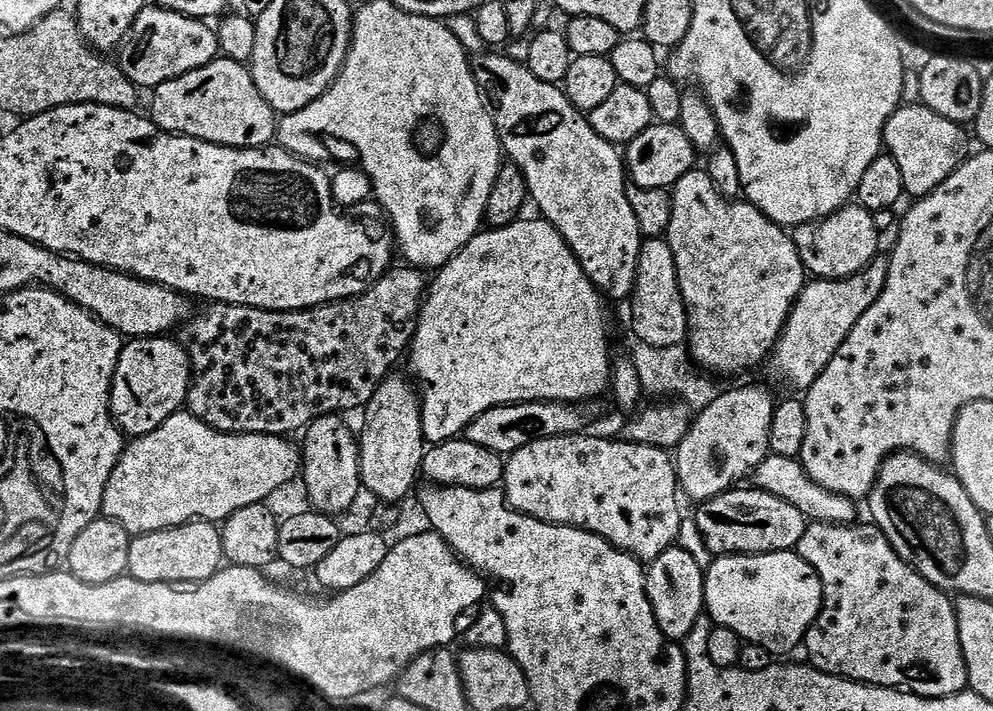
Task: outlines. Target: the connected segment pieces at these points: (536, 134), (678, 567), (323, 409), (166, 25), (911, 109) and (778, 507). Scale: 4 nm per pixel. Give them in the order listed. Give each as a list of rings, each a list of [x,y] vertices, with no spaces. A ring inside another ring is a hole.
[[[508,54],[486,55],[477,55],[471,61],[472,73],[492,113],[503,155],[522,170],[531,203],[536,203],[544,211],[543,219],[560,231],[601,296],[609,301],[627,301],[636,285],[642,237],[630,198],[626,198],[626,169],[621,149],[593,130],[591,123],[570,103],[563,87],[534,78],[527,63],[512,60]]]
[[[680,547],[667,548],[665,552],[658,554],[658,558],[654,558],[646,568],[650,606],[654,610],[654,618],[662,630],[665,641],[668,642],[683,642],[690,634],[690,630],[694,630],[694,626],[701,623],[706,612],[705,569],[702,566],[700,568],[699,562],[686,549]]]
[[[403,266],[389,267],[384,275],[369,284],[367,290],[348,300],[334,300],[327,304],[319,304],[316,308],[303,308],[297,312],[265,312],[262,308],[246,308],[230,304],[213,303],[200,317],[189,319],[183,325],[182,343],[190,361],[190,383],[188,385],[187,411],[193,412],[199,420],[206,422],[219,432],[245,432],[246,434],[266,434],[267,436],[291,437],[291,432],[303,433],[309,424],[323,416],[335,416],[363,409],[374,398],[374,390],[393,371],[392,368],[400,360],[400,355],[409,351],[412,333],[416,331],[416,318],[420,314],[420,305],[426,295],[425,273],[419,268]]]
[[[144,8],[136,15],[132,29],[118,49],[120,68],[128,81],[140,90],[154,90],[168,80],[205,68],[217,59],[220,52],[217,33],[208,28],[211,27],[205,21],[182,16],[177,12],[167,12],[165,8]]]
[[[905,104],[896,109],[884,127],[884,148],[887,155],[898,162],[898,170],[902,170],[904,191],[909,197],[929,196],[954,170],[968,159],[968,136],[961,125],[950,118],[942,118],[942,114],[934,114],[926,105]]]
[[[755,486],[744,487],[723,492],[696,508],[696,532],[701,542],[712,551],[713,557],[793,551],[806,527],[804,515],[794,510],[790,502],[774,498],[774,494],[761,492]]]

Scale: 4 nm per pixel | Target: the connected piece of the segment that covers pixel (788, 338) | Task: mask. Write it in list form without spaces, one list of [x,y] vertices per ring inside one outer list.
[[[878,254],[858,274],[845,280],[816,278],[805,283],[788,316],[784,332],[767,361],[769,374],[788,388],[807,390],[818,378],[818,374],[830,366],[830,358],[838,354],[838,346],[846,342],[858,318],[862,318],[862,314],[866,314],[866,310],[878,302],[878,294],[882,294],[887,277],[888,256]]]

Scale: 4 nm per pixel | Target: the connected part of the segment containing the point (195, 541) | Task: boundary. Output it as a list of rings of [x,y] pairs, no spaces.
[[[193,522],[135,537],[127,575],[142,582],[193,586],[210,579],[224,563],[220,528],[212,522]]]

